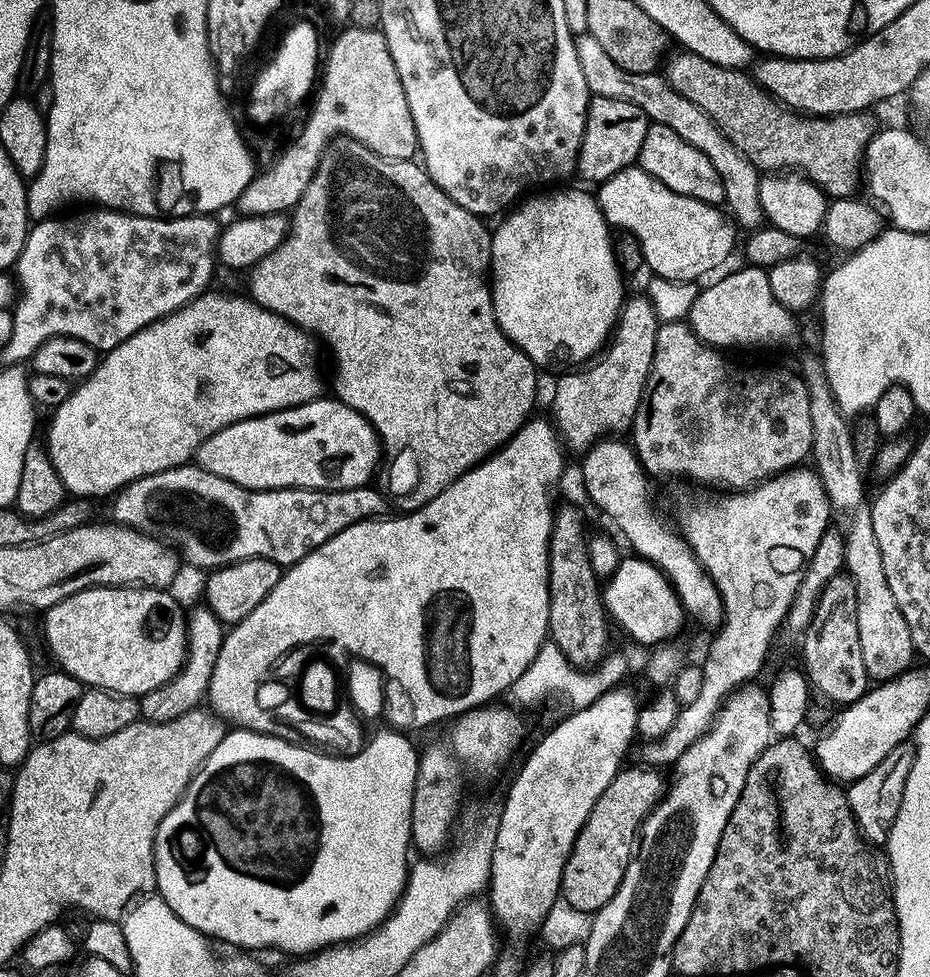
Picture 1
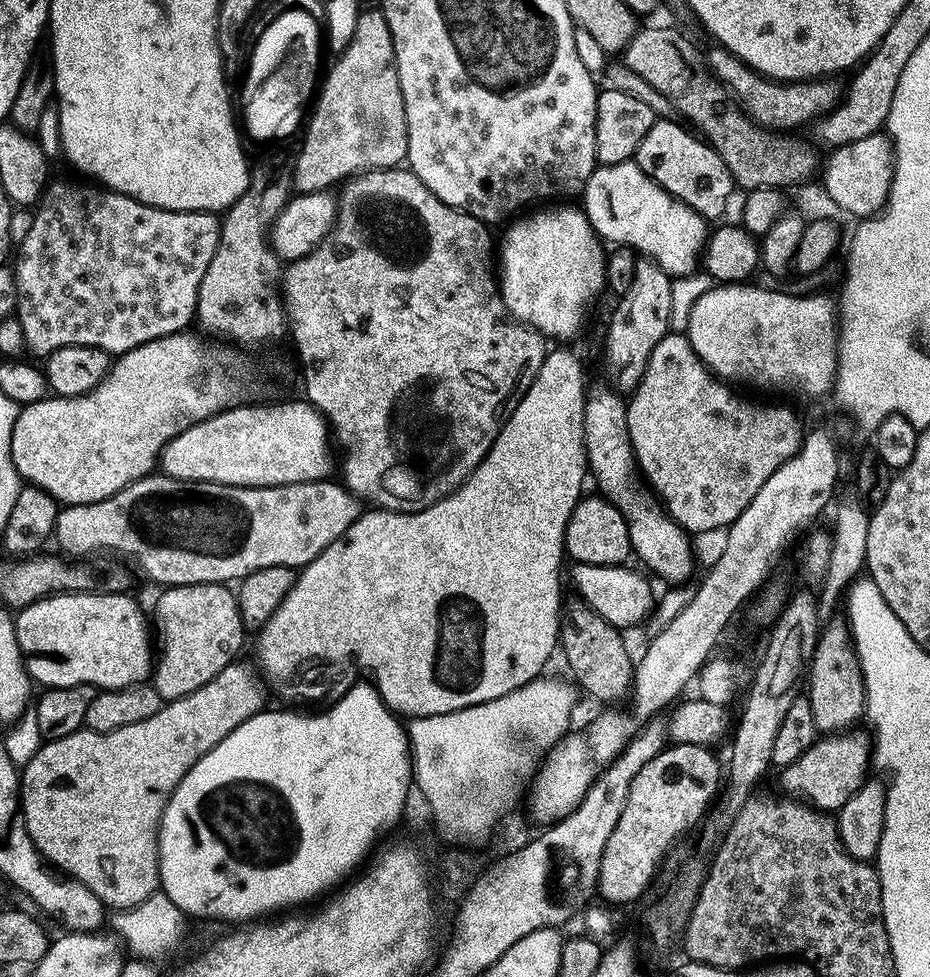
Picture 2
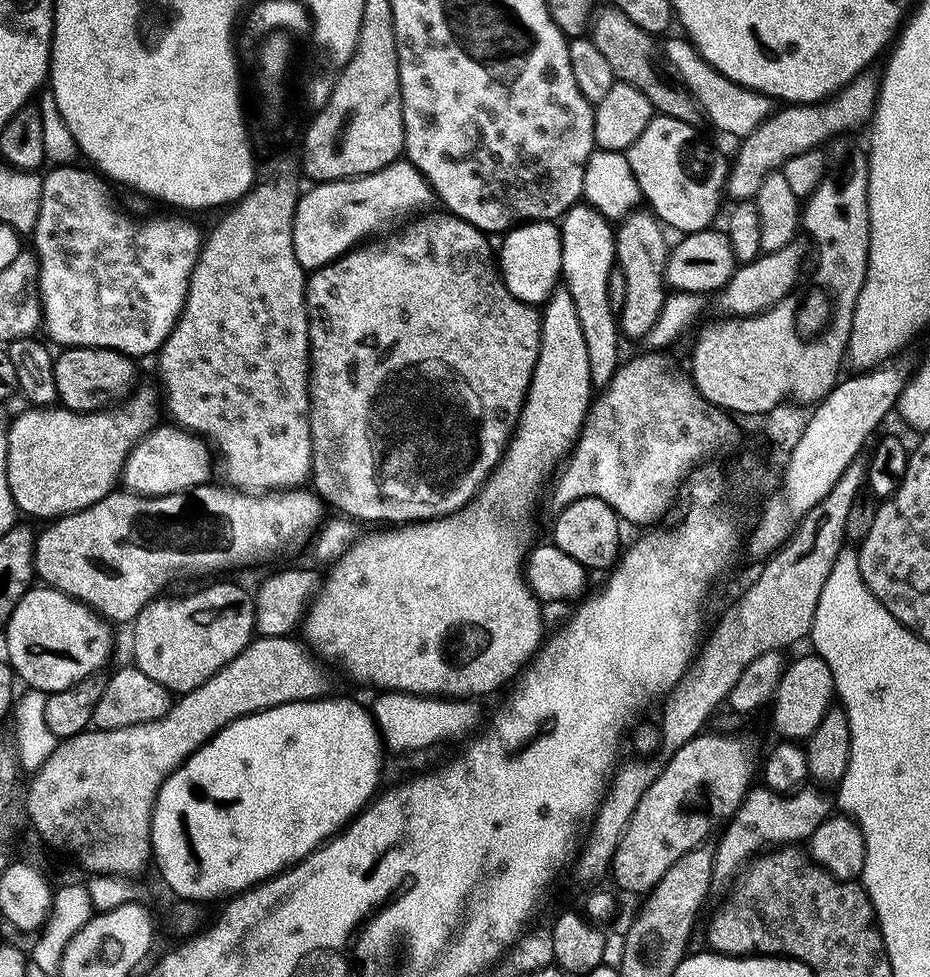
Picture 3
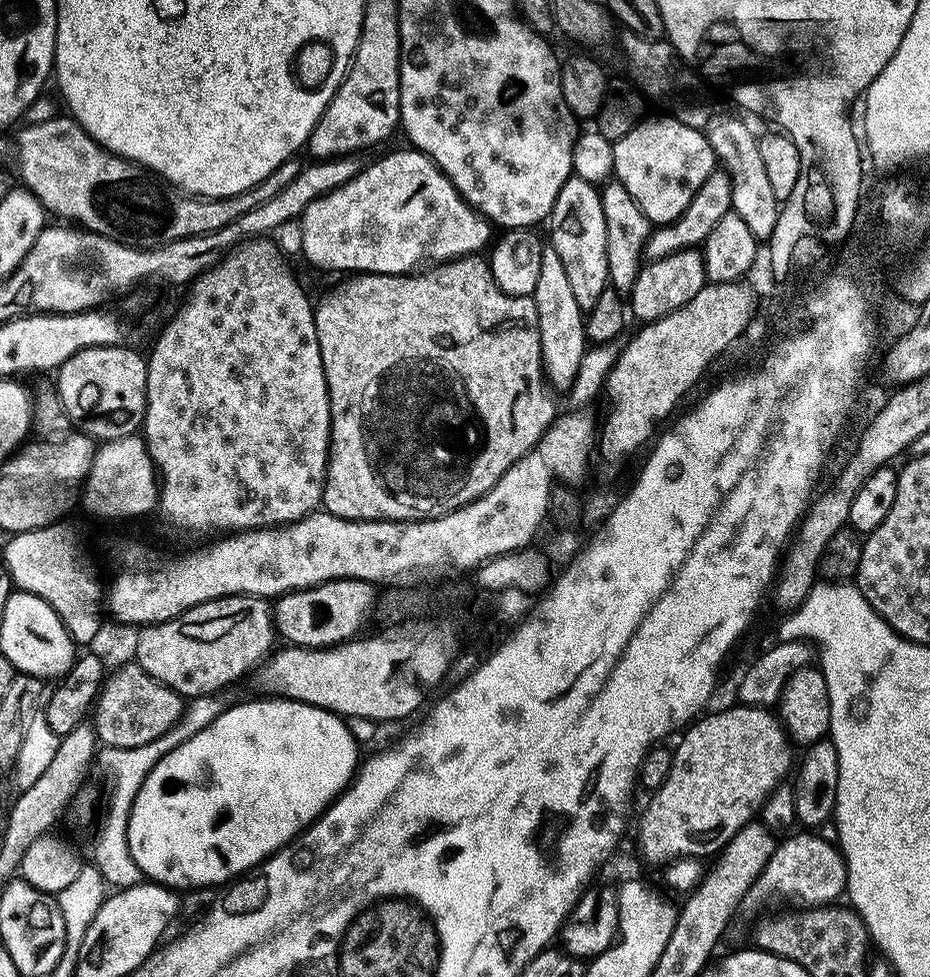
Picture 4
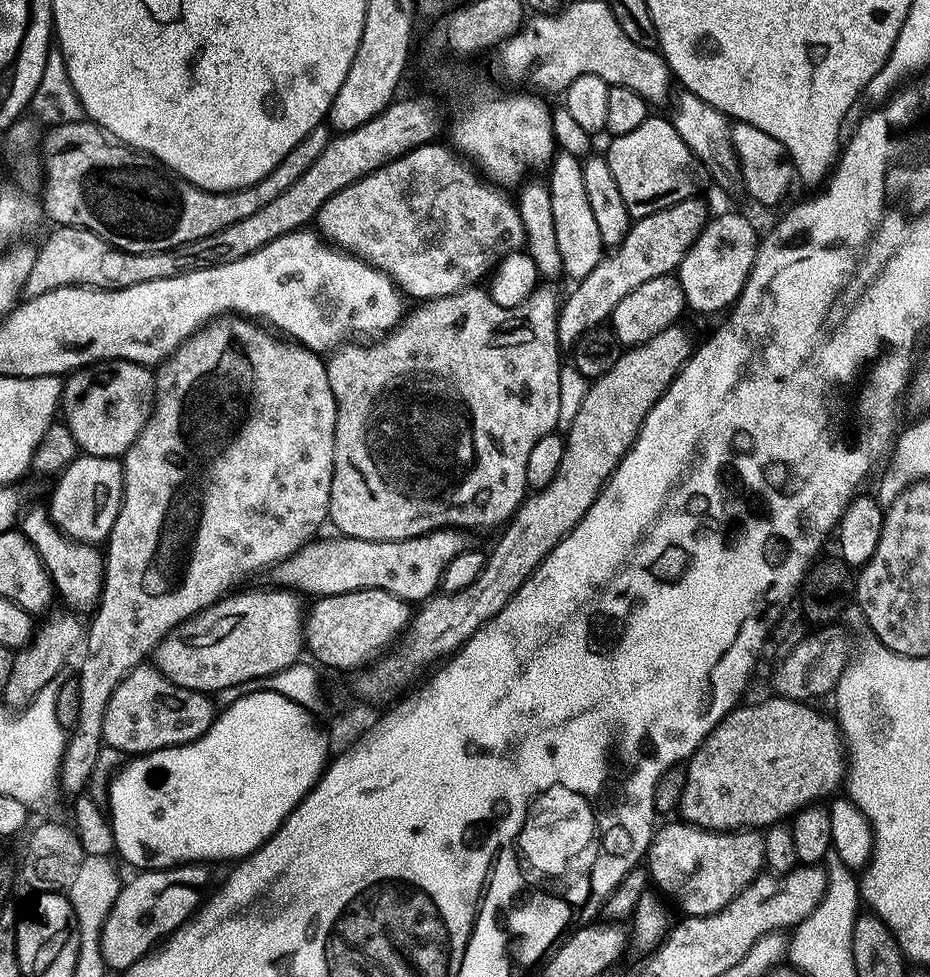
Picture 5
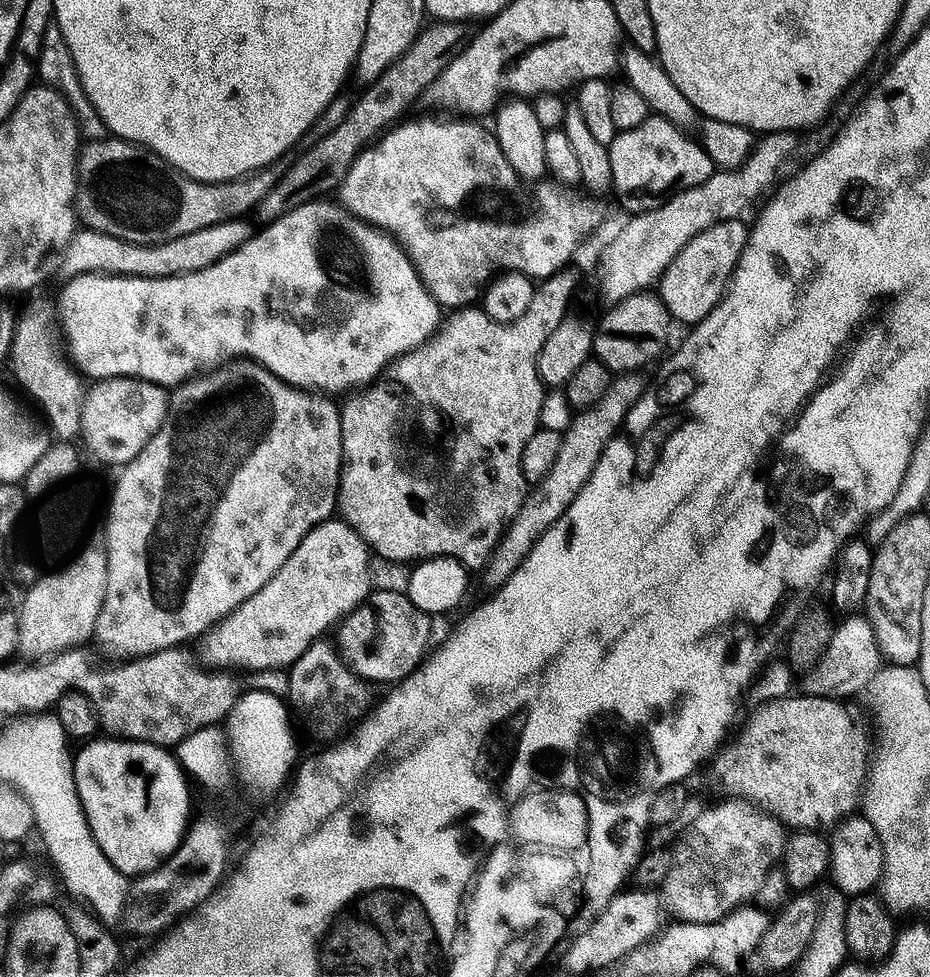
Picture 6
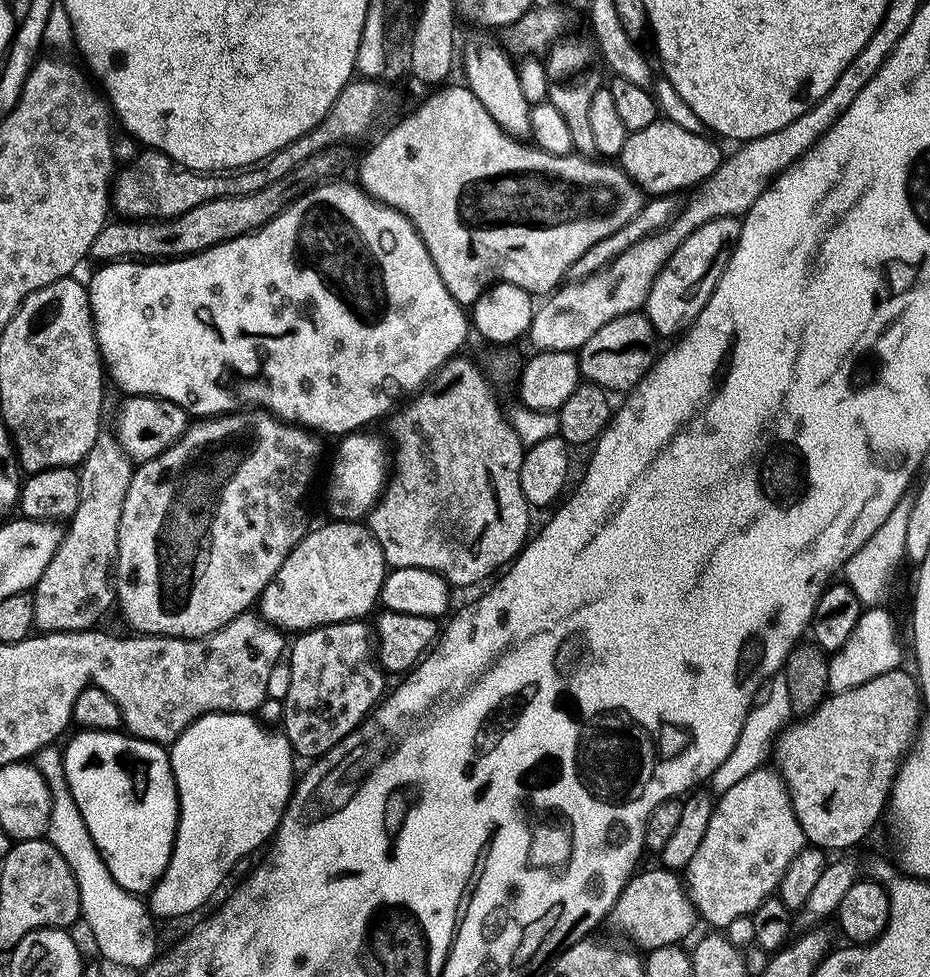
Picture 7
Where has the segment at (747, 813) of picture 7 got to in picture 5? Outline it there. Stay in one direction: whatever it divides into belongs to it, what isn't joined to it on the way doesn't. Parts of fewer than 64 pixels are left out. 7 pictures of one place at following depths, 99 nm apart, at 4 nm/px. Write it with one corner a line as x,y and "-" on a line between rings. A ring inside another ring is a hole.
687,822
657,827
652,833
646,853
646,869
651,883
660,887
678,907
685,917
709,916
733,900
740,892
761,875
765,867
763,854
763,835
756,830
737,830
734,832
708,832

